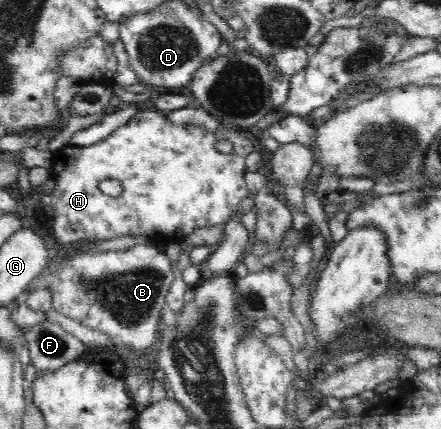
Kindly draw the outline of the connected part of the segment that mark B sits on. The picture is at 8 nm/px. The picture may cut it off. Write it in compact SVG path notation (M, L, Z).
M136 244L124 250L97 253L86 251L86 247L79 247L76 255L66 255L64 259L56 259L54 263L50 263L46 271L32 281L30 289L50 287L54 291L54 310L76 319L90 329L98 329L110 335L112 341L116 341L118 345L126 345L139 354L151 353L152 347L159 339L158 333L162 323L160 310L164 307L166 295L175 277L168 256L163 250L156 250L152 246Z

